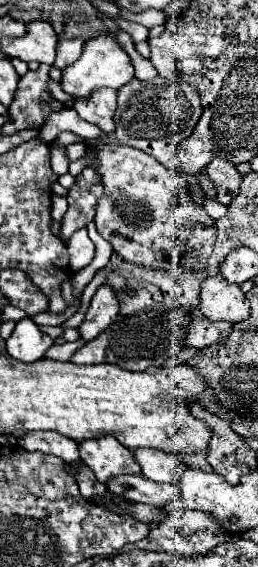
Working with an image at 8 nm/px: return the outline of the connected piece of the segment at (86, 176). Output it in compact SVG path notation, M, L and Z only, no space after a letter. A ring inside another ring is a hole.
M84 168L76 176L74 186L68 192L68 212L62 220L62 238L70 238L76 230L88 226L94 220L96 202L102 196L104 188L100 186L100 176L94 168Z

